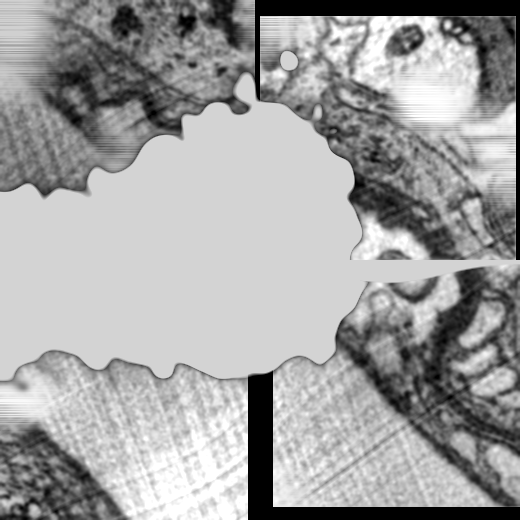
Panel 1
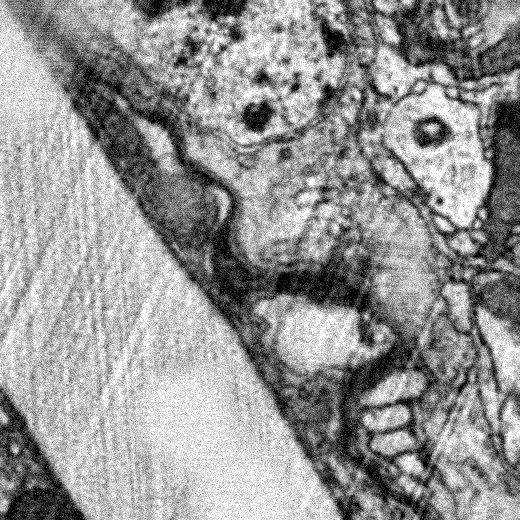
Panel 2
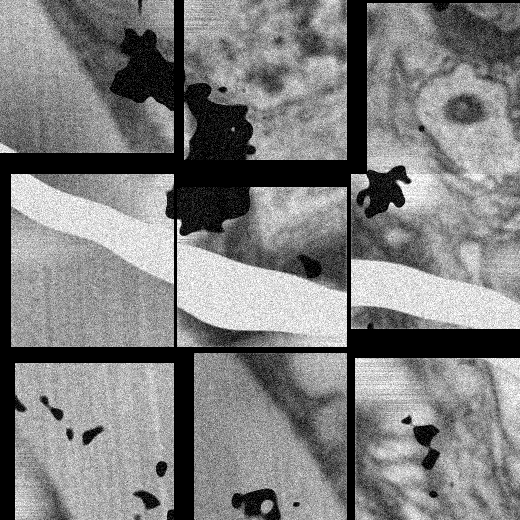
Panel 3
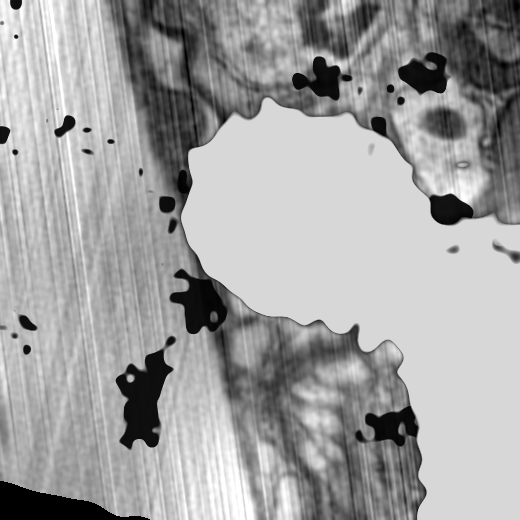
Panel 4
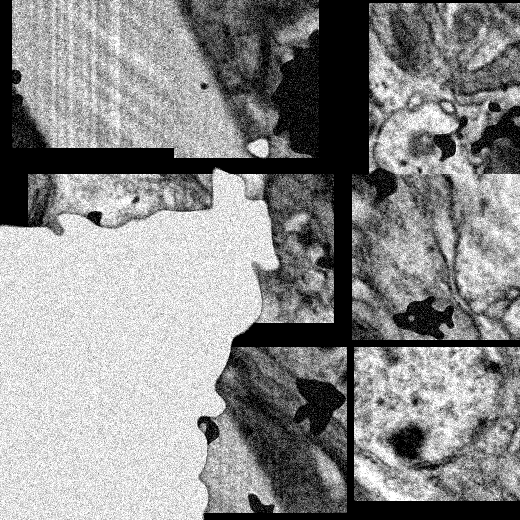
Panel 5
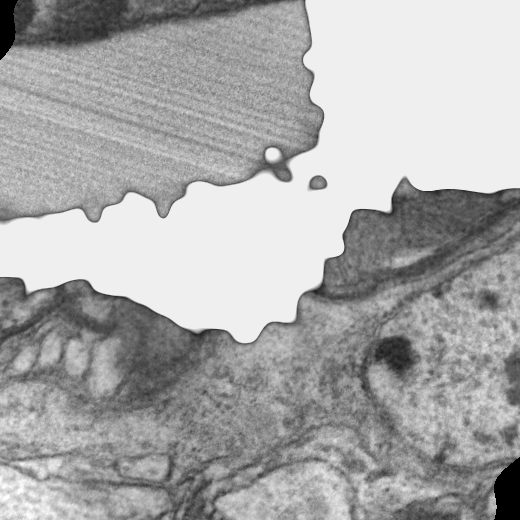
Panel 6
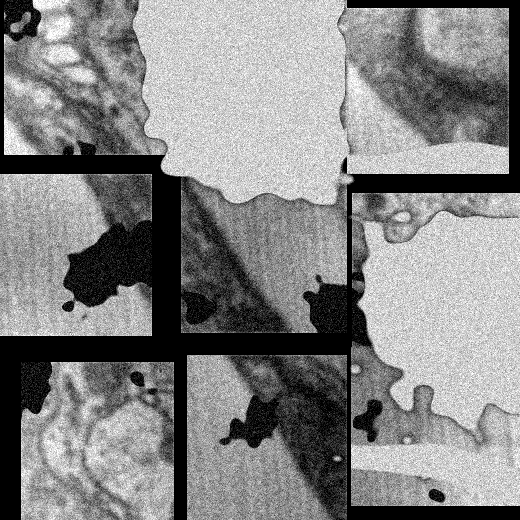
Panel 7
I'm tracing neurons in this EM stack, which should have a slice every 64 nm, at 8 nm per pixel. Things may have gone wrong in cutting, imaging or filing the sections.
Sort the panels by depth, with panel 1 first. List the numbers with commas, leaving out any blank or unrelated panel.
1, 4, 3, 2, 5, 6, 7

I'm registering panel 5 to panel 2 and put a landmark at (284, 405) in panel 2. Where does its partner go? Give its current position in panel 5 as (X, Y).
(208, 41)

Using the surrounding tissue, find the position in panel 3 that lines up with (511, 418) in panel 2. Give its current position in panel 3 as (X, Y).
(512, 448)

